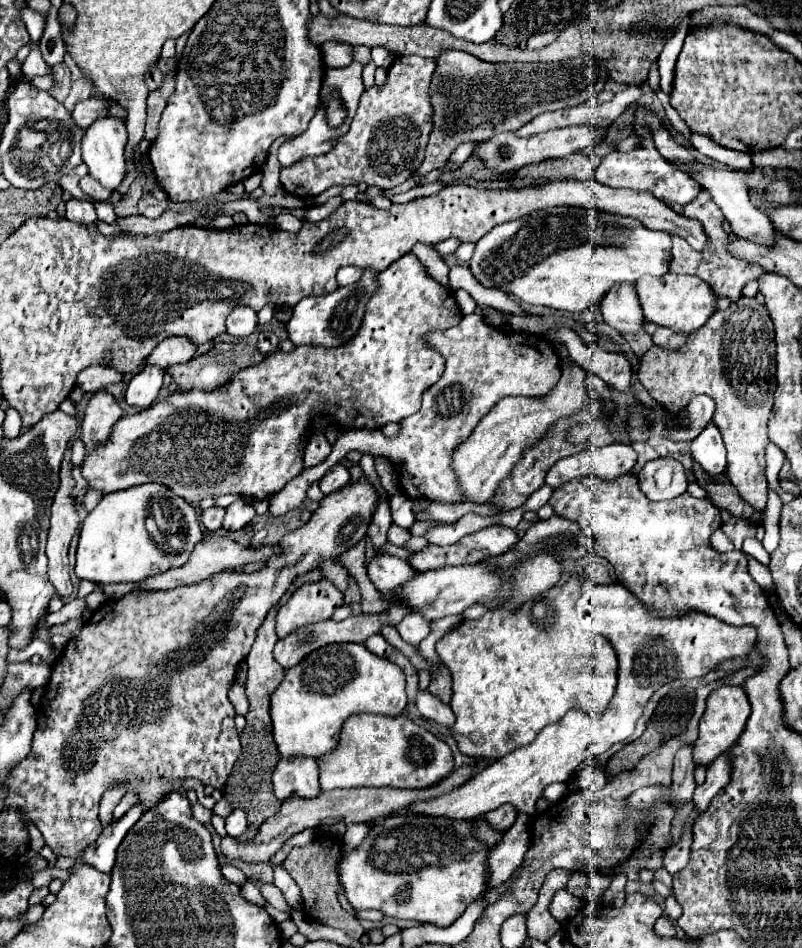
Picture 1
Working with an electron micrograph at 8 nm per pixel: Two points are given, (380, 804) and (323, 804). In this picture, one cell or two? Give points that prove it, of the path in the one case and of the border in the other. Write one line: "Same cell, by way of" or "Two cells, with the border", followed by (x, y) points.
Same cell, by way of (370, 802)

